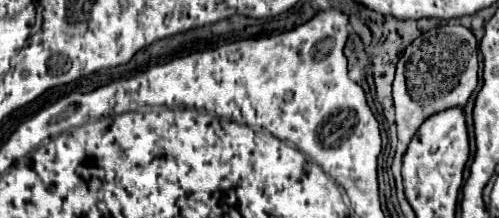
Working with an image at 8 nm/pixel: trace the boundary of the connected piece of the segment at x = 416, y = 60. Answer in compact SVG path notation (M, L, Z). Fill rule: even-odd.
M440 25L414 39L396 65L394 105L398 125L398 149L394 157L394 177L400 175L400 161L420 125L434 113L464 107L478 85L478 51L476 37L462 25Z

